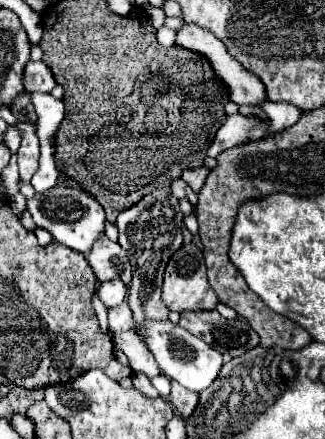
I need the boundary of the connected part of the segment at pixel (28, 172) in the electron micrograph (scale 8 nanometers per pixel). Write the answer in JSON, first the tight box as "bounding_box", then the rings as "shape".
{"bounding_box":[17,122,39,182],"shape":[[[19,122],[17,128],[21,128],[21,132],[27,132],[23,134],[23,140],[21,140],[21,146],[19,146],[19,178],[21,182],[29,182],[31,176],[35,174],[37,170],[37,160],[39,160],[39,140],[35,136],[35,126],[29,122]]]}

